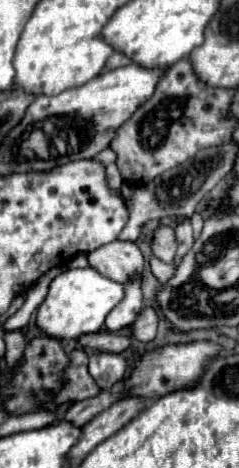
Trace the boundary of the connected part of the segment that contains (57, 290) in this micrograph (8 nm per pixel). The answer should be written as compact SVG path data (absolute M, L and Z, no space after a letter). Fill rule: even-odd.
M71 268L51 282L49 294L37 310L37 324L43 334L53 338L77 338L79 334L99 332L103 320L123 300L123 296L125 284L109 280L93 268Z

